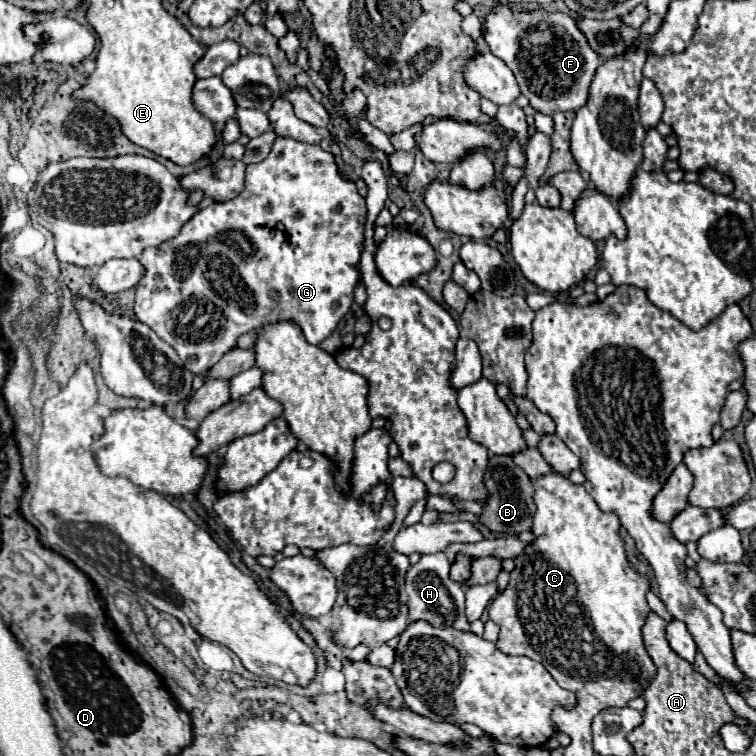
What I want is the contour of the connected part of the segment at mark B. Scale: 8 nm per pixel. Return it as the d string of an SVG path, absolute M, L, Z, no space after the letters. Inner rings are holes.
M489 456L489 464L483 474L489 498L483 502L479 522L495 534L519 534L531 528L531 516L535 514L535 504L531 500L531 478L511 460L511 456Z

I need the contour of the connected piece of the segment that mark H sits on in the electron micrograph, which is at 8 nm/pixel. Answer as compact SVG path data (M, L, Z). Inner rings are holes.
M443 552L421 556L417 564L407 570L407 606L411 620L427 620L431 624L451 624L459 630L469 630L469 622L465 618L465 588L449 578L449 560Z

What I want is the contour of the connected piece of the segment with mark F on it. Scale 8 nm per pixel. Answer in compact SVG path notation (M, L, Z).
M497 4L483 20L483 38L489 50L499 56L515 74L521 94L529 100L531 108L541 114L555 114L567 110L579 110L587 102L591 76L595 68L601 64L601 56L589 46L585 34L577 26L577 18L567 12L549 12L549 10L533 10L533 12L517 12L507 4Z

